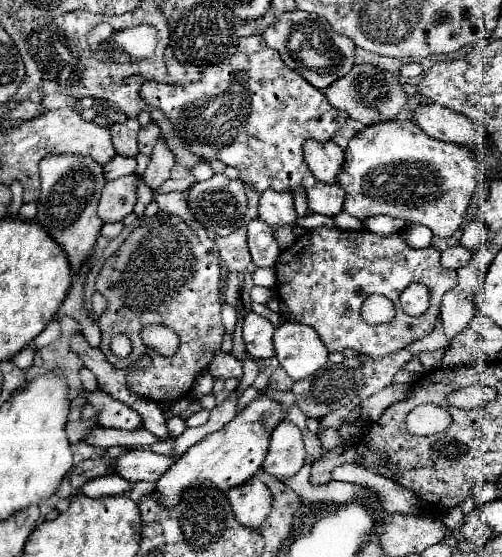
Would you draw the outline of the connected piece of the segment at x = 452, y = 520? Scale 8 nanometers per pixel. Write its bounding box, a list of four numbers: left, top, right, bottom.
[443,507,465,541]

